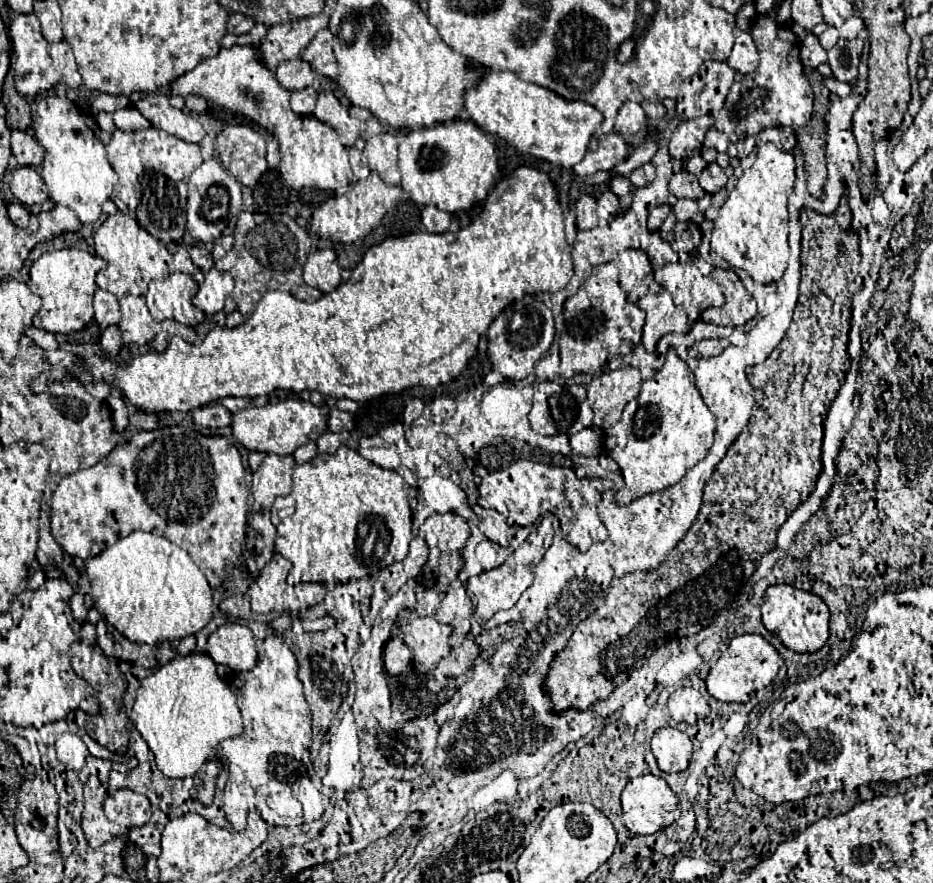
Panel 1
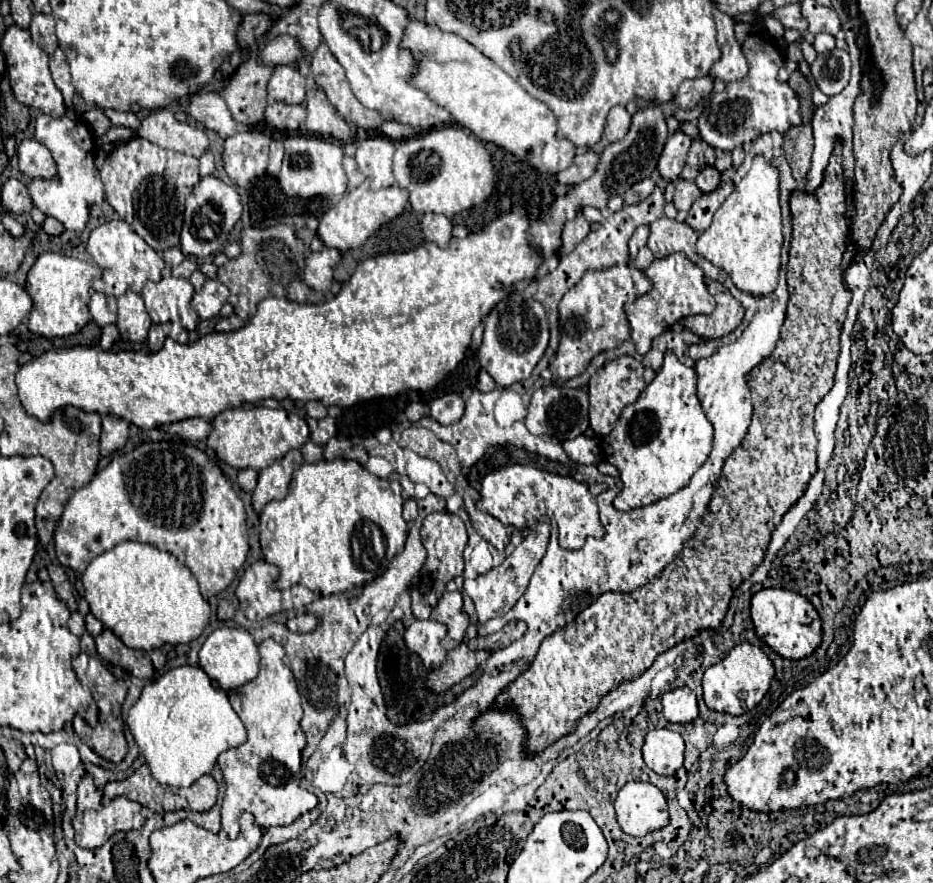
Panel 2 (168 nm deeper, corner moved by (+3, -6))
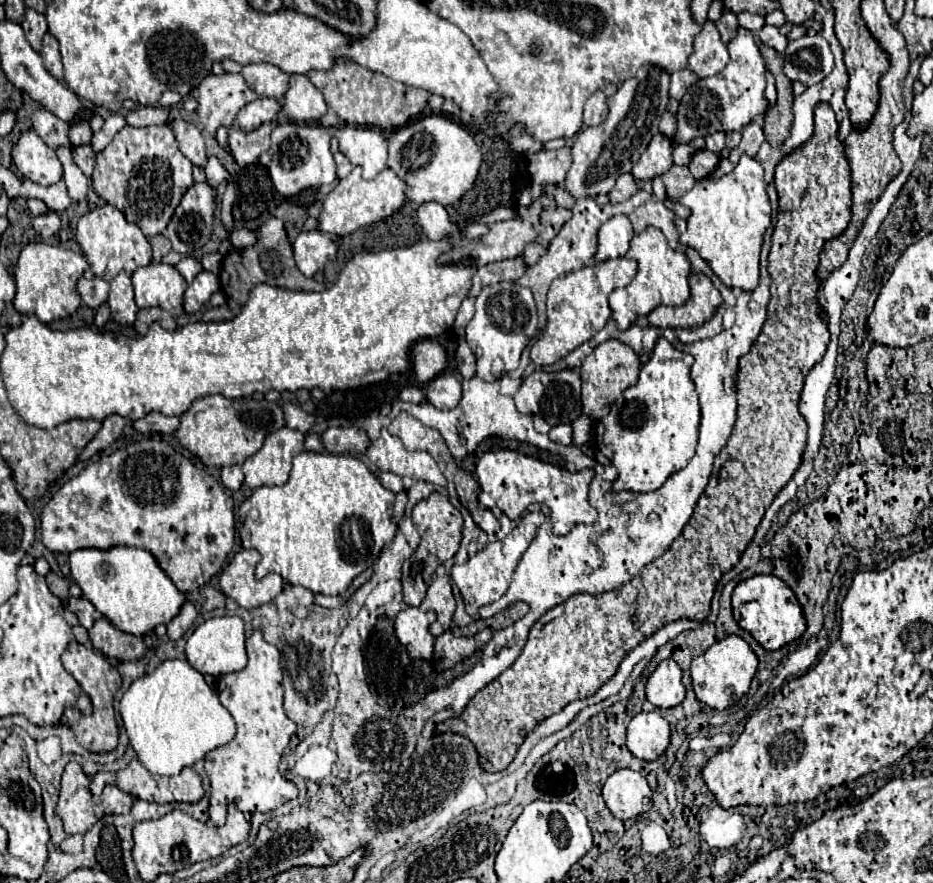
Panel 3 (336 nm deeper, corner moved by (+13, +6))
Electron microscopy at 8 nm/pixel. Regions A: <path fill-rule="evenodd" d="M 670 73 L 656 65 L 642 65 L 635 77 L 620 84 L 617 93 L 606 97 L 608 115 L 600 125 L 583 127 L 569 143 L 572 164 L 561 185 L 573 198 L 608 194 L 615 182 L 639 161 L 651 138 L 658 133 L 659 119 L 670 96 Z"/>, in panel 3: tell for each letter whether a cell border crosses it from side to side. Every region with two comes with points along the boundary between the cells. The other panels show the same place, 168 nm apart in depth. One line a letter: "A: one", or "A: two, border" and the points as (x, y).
A: one

